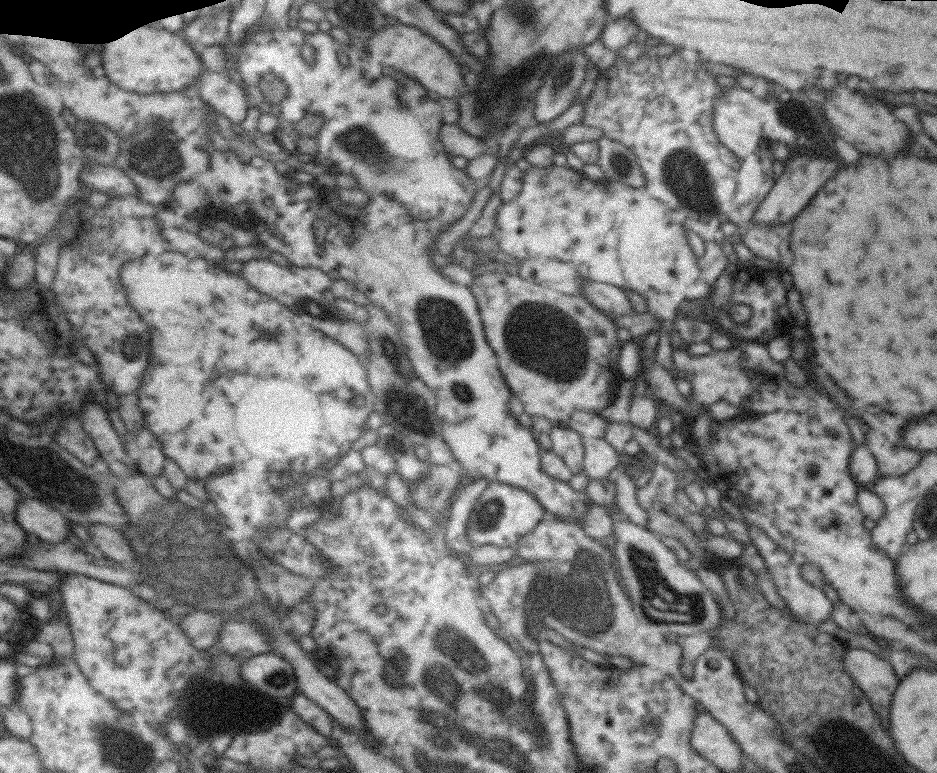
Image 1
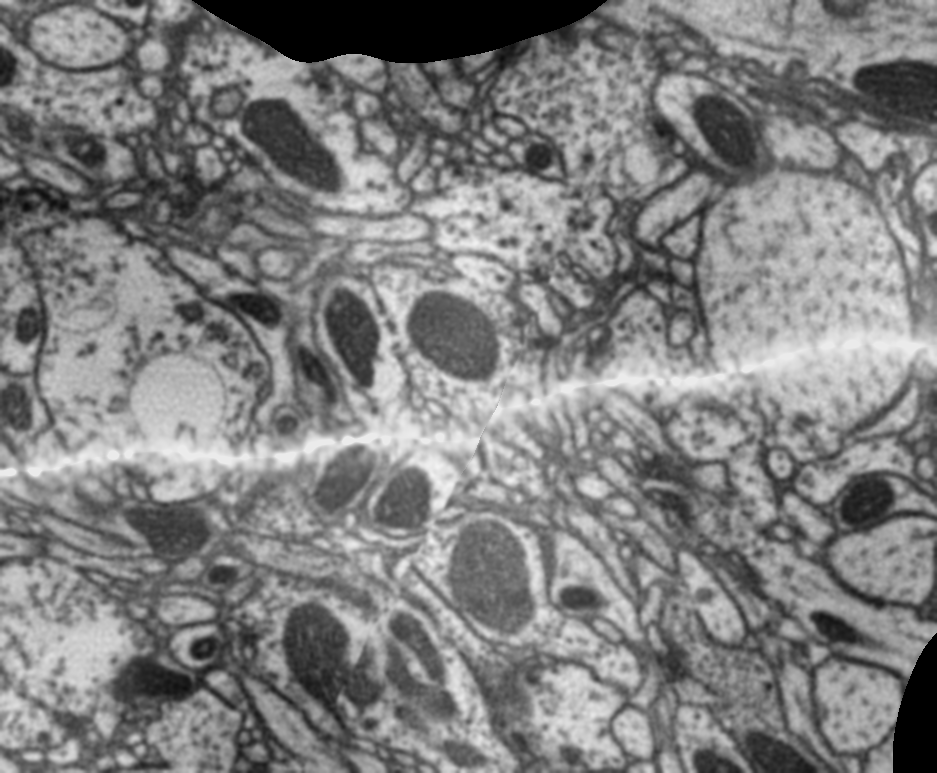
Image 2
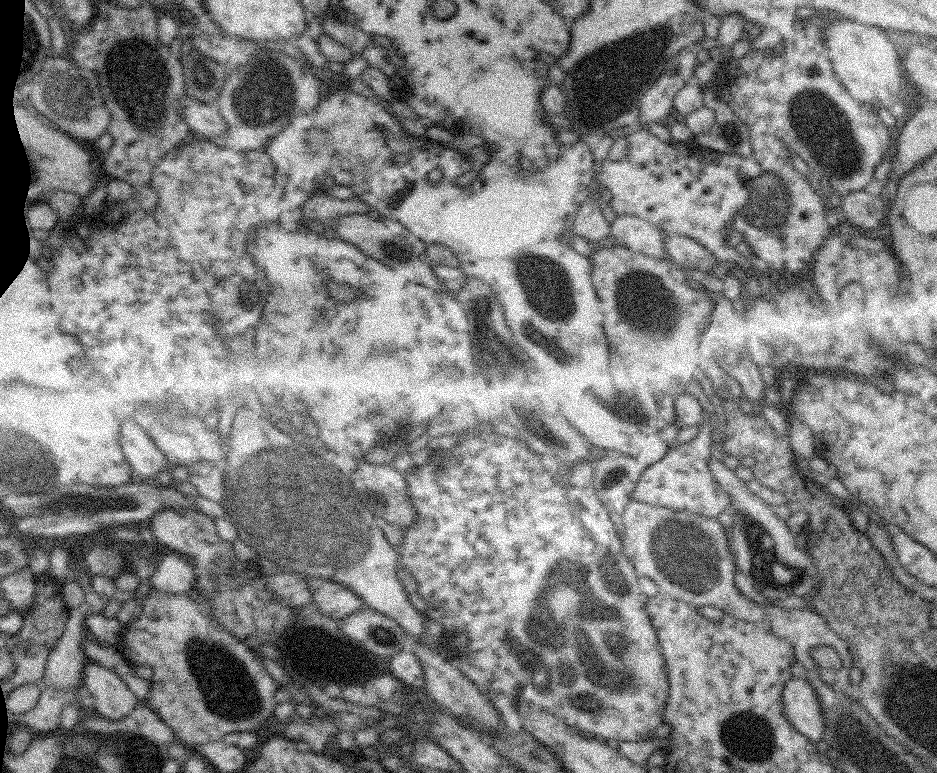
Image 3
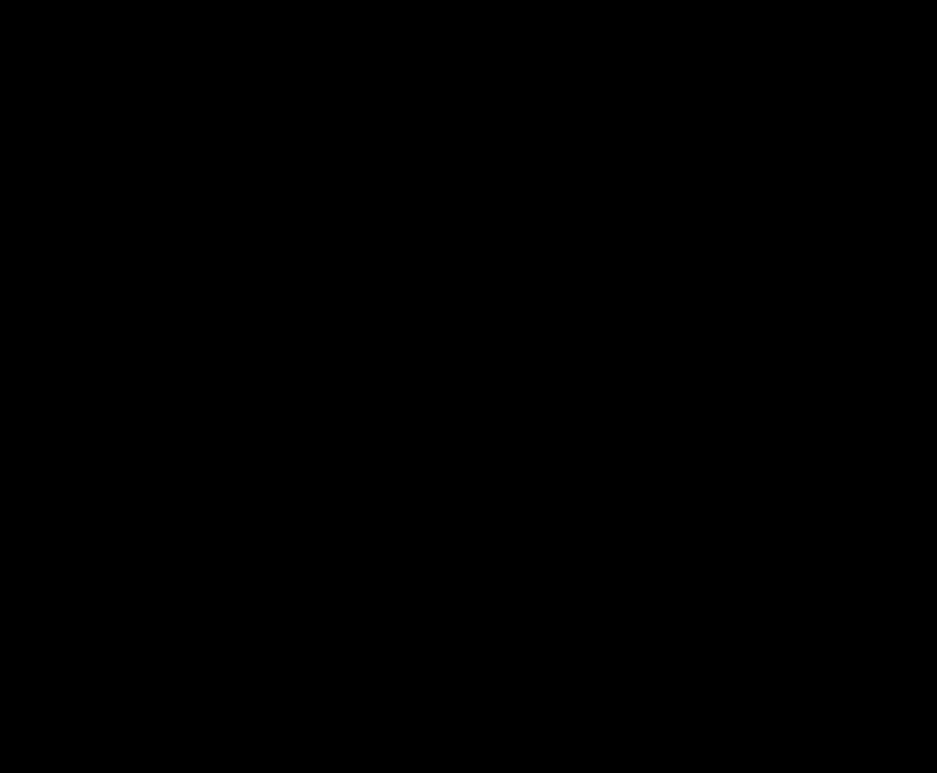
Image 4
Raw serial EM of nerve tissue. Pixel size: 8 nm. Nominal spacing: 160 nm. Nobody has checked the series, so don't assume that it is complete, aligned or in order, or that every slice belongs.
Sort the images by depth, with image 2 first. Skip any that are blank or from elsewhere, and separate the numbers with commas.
2, 1, 3

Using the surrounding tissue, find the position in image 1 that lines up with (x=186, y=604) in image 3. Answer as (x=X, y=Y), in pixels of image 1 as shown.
(x=68, y=652)

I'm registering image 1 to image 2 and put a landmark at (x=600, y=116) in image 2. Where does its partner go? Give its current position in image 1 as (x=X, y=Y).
(x=696, y=129)

